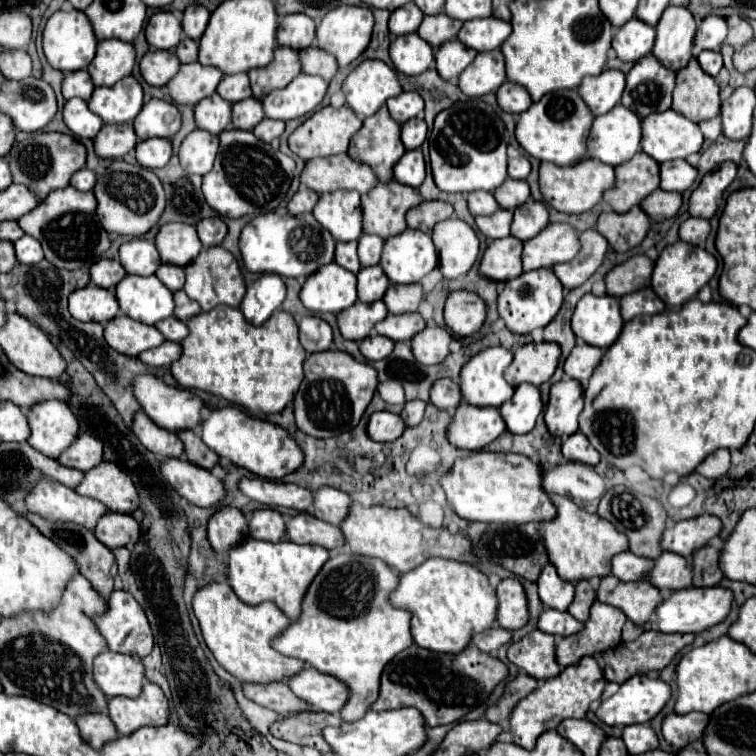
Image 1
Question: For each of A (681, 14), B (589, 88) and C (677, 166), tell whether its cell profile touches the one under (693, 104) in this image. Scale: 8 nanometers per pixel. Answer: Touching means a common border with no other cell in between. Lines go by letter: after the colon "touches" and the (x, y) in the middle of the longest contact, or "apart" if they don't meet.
A: touches (684, 66)
B: apart
C: apart

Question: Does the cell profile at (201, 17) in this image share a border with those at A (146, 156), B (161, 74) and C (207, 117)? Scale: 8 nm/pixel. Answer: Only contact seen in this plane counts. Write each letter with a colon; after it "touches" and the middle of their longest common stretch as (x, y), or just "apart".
A: apart
B: apart
C: apart

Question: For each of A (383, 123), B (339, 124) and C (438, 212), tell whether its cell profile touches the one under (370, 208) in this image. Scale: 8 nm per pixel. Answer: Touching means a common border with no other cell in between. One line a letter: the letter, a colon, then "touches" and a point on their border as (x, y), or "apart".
A: touches (384, 182)
B: apart
C: touches (407, 211)

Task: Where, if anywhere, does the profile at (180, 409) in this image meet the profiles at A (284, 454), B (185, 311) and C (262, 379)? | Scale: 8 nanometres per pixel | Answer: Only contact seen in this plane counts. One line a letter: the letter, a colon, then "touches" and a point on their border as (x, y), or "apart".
A: touches (201, 423)
B: apart
C: touches (186, 388)

